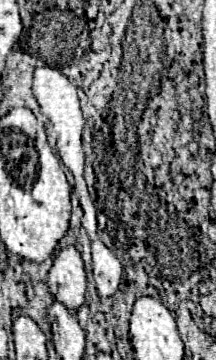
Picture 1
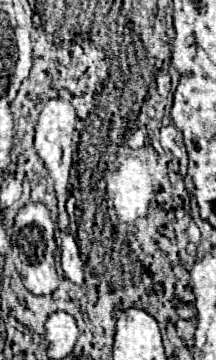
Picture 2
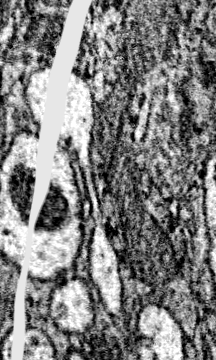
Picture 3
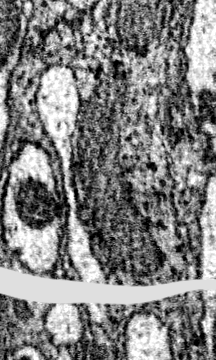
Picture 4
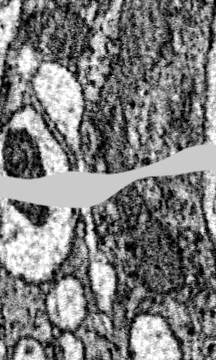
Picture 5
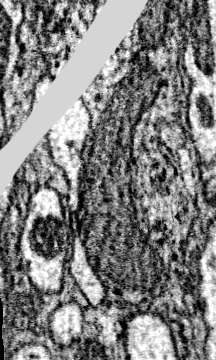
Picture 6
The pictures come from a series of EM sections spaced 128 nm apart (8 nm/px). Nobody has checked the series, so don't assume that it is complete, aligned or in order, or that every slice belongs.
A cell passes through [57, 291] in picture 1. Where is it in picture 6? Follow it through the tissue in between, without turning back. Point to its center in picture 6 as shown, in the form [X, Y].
[67, 322]

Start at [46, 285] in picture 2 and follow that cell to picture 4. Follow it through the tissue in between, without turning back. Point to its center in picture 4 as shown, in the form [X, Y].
[32, 225]

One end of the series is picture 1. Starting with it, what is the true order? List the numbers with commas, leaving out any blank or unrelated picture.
1, 5, 3, 4, 6, 2

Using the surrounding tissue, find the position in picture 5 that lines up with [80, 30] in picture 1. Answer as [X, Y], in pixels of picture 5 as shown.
[80, 28]

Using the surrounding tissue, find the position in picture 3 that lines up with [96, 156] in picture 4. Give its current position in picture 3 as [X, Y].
[107, 165]

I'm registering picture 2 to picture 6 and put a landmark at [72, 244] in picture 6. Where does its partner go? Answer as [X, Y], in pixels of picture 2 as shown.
[64, 239]

